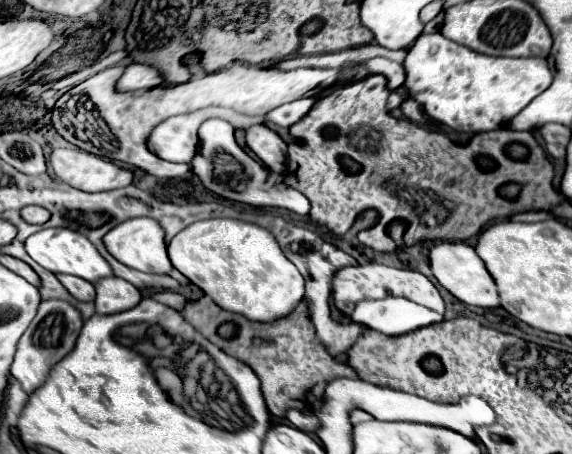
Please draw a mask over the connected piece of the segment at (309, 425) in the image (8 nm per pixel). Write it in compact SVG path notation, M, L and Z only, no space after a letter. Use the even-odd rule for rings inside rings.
M290 409L286 419L290 419L298 429L302 429L306 433L312 433L312 431L320 429L320 419L314 413L302 413L298 409Z

